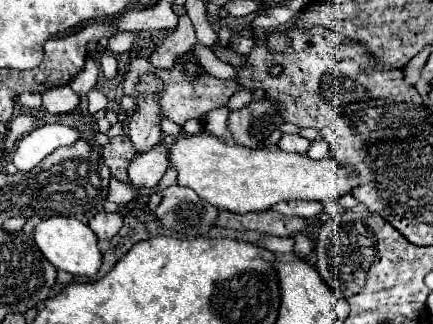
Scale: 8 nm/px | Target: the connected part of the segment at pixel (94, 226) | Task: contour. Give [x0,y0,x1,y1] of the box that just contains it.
[89,212,123,240]

